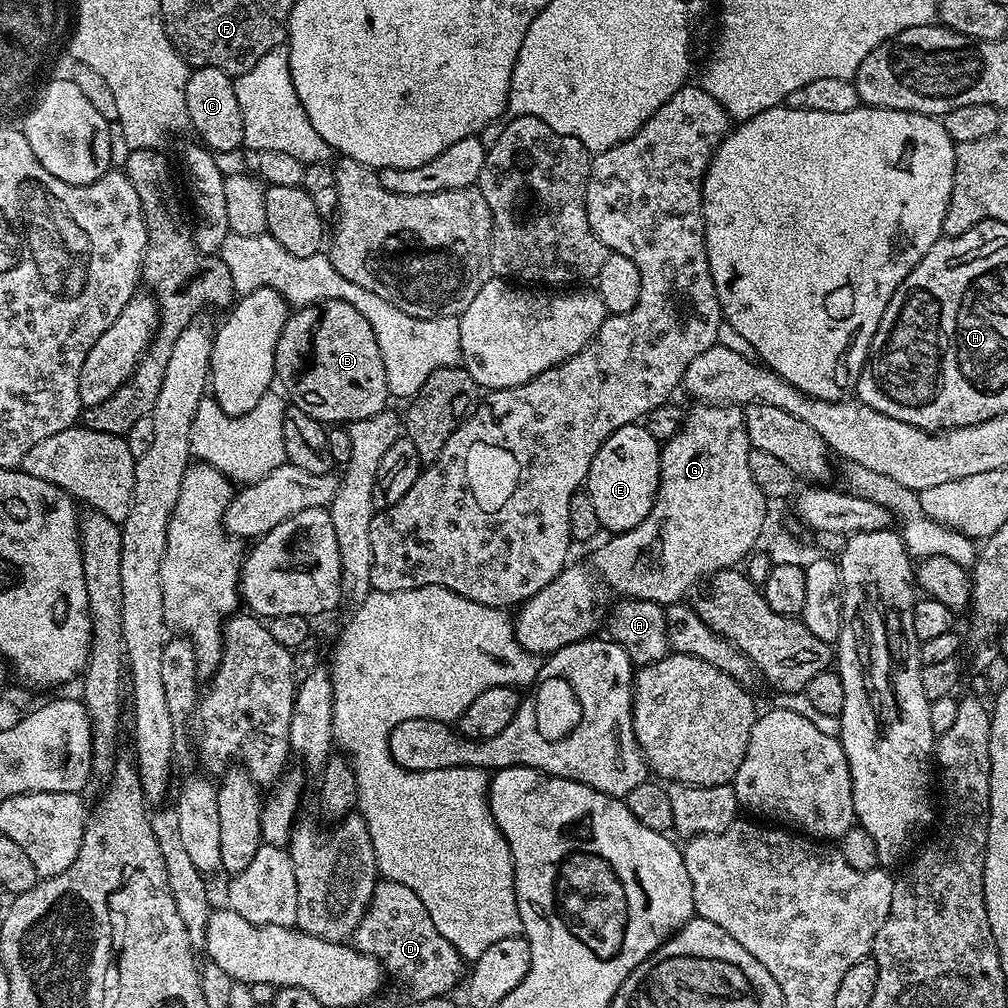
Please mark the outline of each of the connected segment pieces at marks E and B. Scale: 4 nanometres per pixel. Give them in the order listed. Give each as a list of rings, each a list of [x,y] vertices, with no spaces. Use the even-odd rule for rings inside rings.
[[[640,422],[614,430],[602,442],[598,454],[594,454],[594,462],[590,462],[586,481],[586,491],[594,502],[601,529],[609,528],[612,534],[629,532],[650,514],[660,485],[661,447],[661,441],[654,439]]]
[[[345,300],[297,308],[289,315],[276,343],[275,379],[295,407],[325,426],[348,426],[353,420],[365,420],[389,407],[386,366],[382,366],[378,338],[370,322]],[[300,355],[312,364],[306,365],[296,380],[296,356]]]

